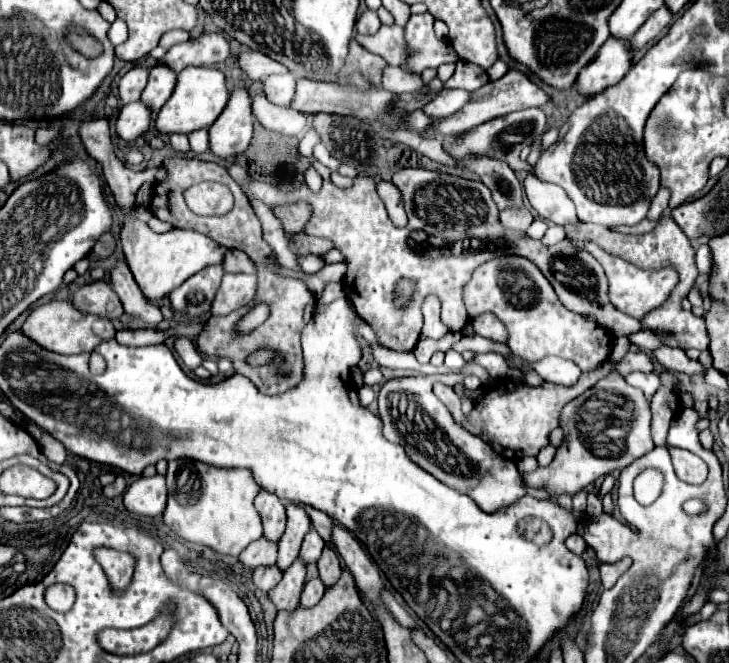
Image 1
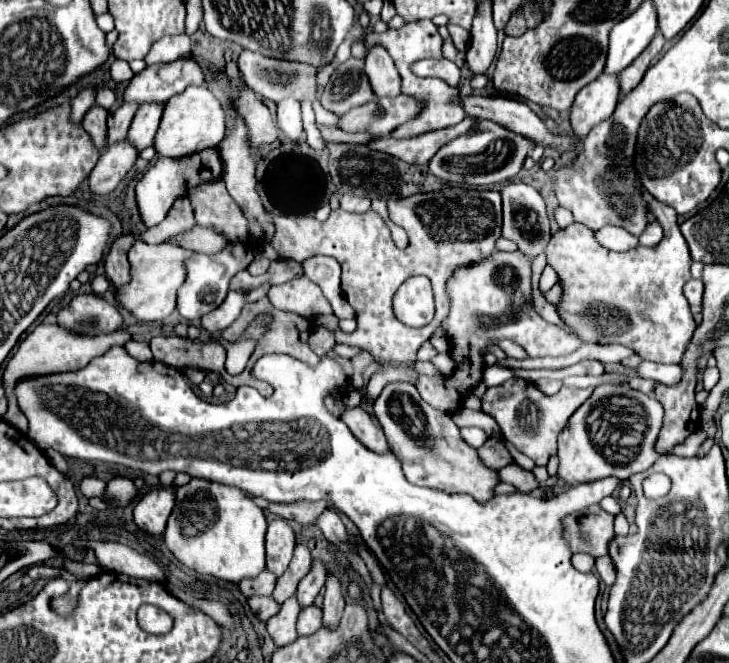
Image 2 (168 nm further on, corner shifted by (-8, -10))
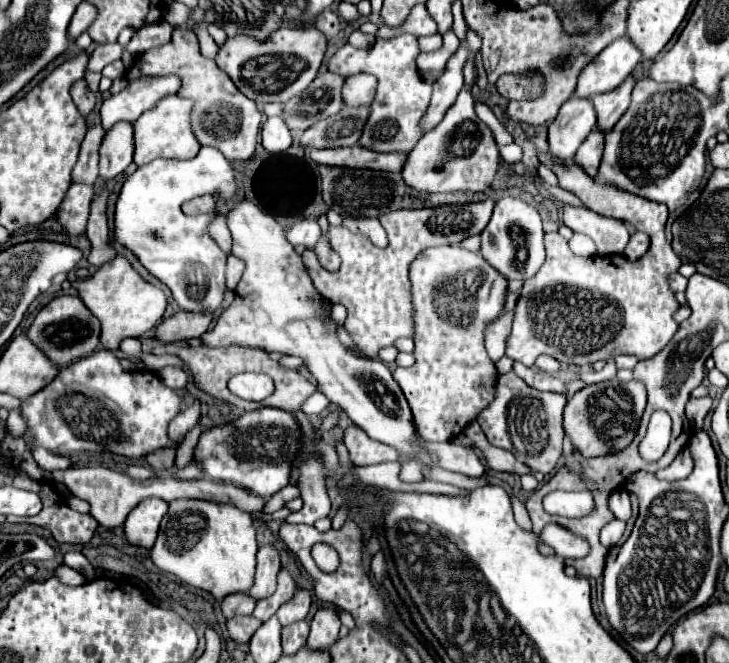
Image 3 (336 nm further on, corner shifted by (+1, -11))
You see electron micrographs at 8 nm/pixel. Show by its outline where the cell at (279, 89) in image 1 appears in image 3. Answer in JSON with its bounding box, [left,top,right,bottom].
[262,117,292,155]

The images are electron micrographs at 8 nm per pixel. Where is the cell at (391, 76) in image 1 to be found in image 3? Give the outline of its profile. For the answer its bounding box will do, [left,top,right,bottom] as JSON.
[342,75,376,109]

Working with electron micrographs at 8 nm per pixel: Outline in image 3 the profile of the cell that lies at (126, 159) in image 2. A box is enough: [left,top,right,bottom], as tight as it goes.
[56,183,94,237]

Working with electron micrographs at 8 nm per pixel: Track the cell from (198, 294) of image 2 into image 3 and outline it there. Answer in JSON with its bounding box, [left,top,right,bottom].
[114,147,240,313]

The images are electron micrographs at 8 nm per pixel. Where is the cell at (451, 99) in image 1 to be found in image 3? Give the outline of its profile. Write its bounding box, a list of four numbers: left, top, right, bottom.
[328,35,432,153]

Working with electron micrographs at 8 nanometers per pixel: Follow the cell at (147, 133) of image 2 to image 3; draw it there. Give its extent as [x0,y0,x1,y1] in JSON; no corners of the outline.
[100,123,134,181]

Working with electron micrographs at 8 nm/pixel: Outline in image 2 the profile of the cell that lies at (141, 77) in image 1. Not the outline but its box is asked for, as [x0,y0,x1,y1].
[107,102,139,144]

